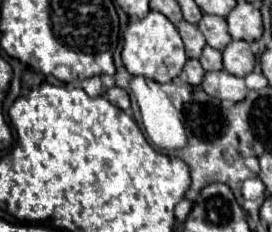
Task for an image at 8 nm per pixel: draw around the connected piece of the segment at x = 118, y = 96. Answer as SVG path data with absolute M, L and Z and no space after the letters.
M119 87L107 89L107 99L109 99L115 107L119 107L119 109L123 109L123 111L129 109L129 95L127 95L123 89L119 89Z

